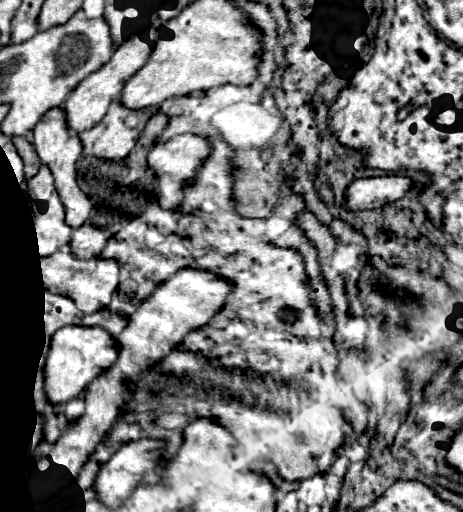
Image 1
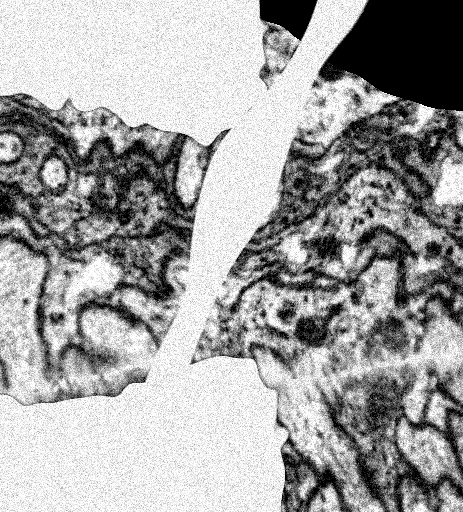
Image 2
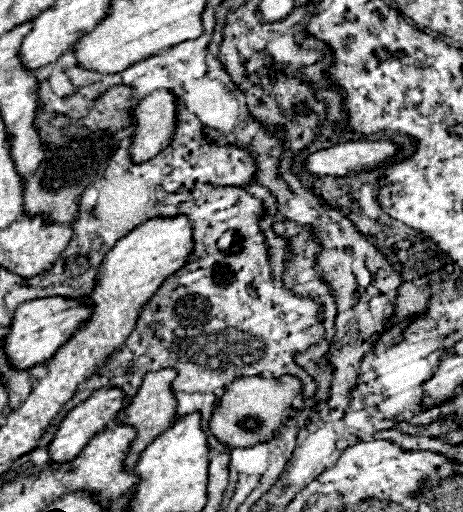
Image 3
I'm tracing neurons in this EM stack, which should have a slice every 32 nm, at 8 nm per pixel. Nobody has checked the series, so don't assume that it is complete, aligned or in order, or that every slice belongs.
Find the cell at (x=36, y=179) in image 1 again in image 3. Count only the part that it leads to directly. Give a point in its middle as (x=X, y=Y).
(x=0, y=204)

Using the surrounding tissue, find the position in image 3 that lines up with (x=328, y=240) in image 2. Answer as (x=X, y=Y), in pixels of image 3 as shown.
(x=307, y=248)

